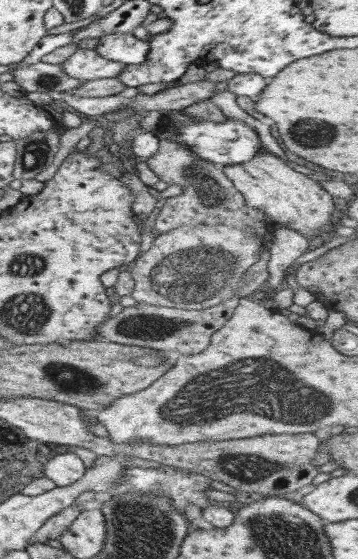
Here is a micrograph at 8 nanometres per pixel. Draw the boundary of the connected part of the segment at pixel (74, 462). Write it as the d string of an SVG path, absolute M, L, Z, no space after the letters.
M74 453L56 455L44 464L44 477L56 486L65 486L78 480L84 474L85 467Z

